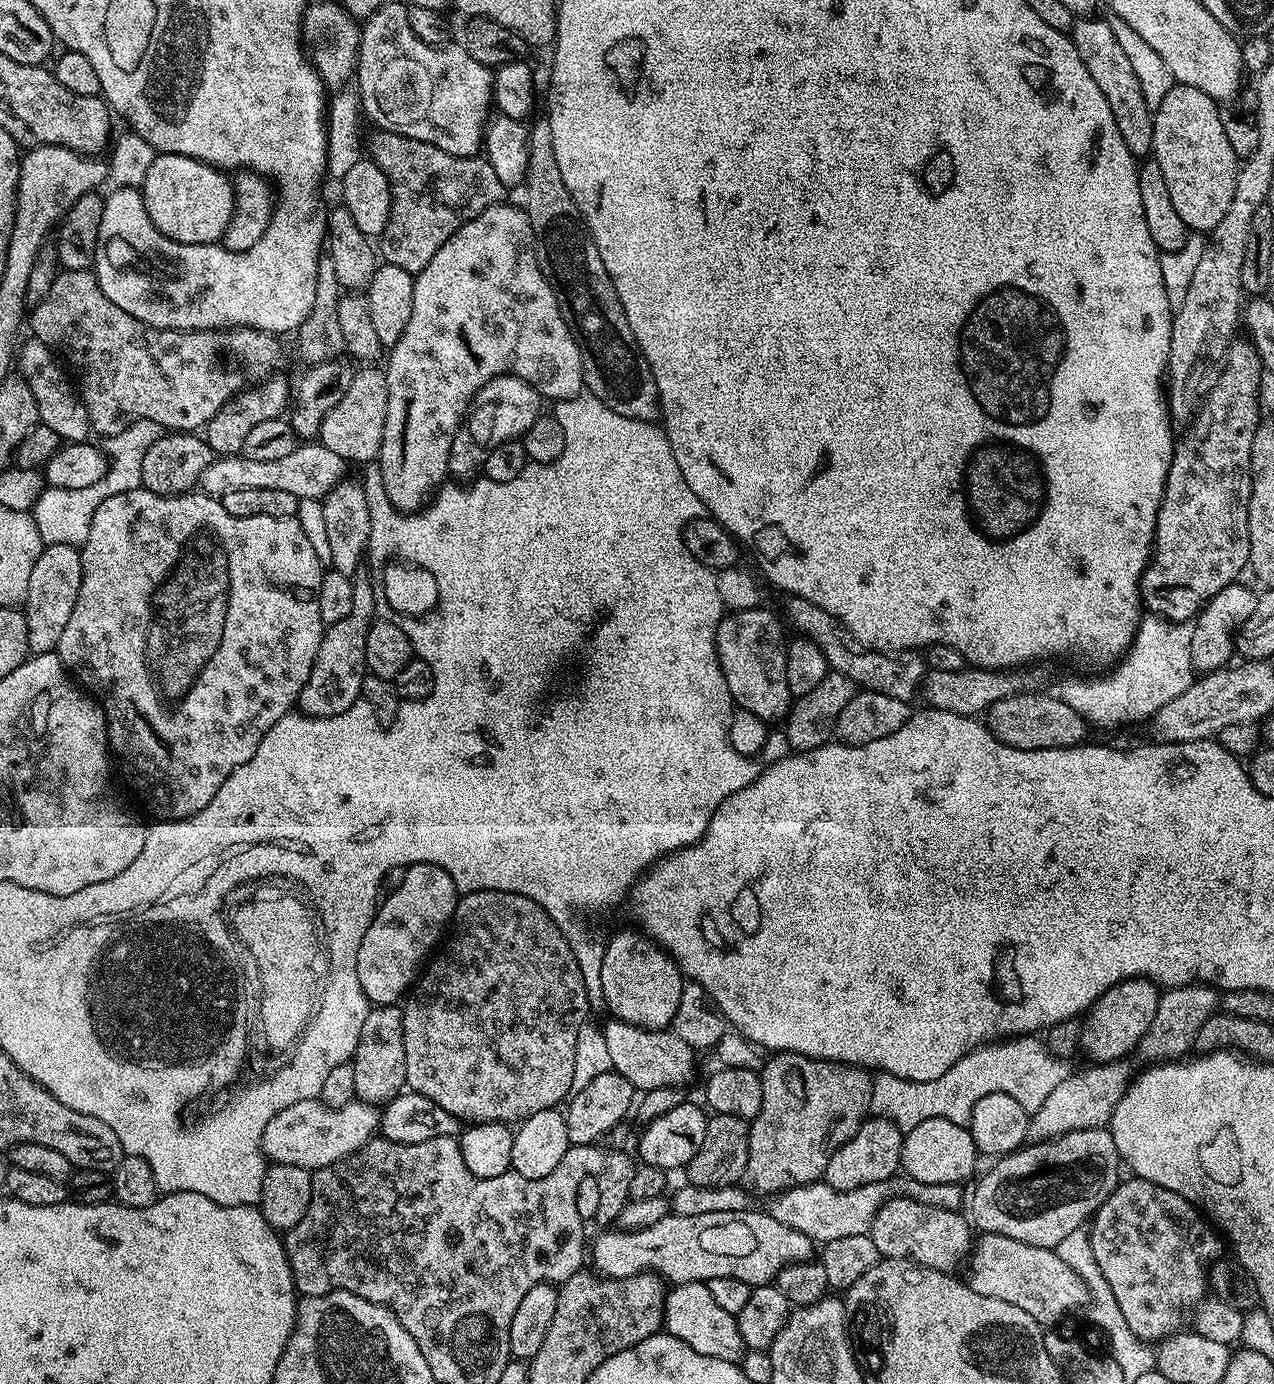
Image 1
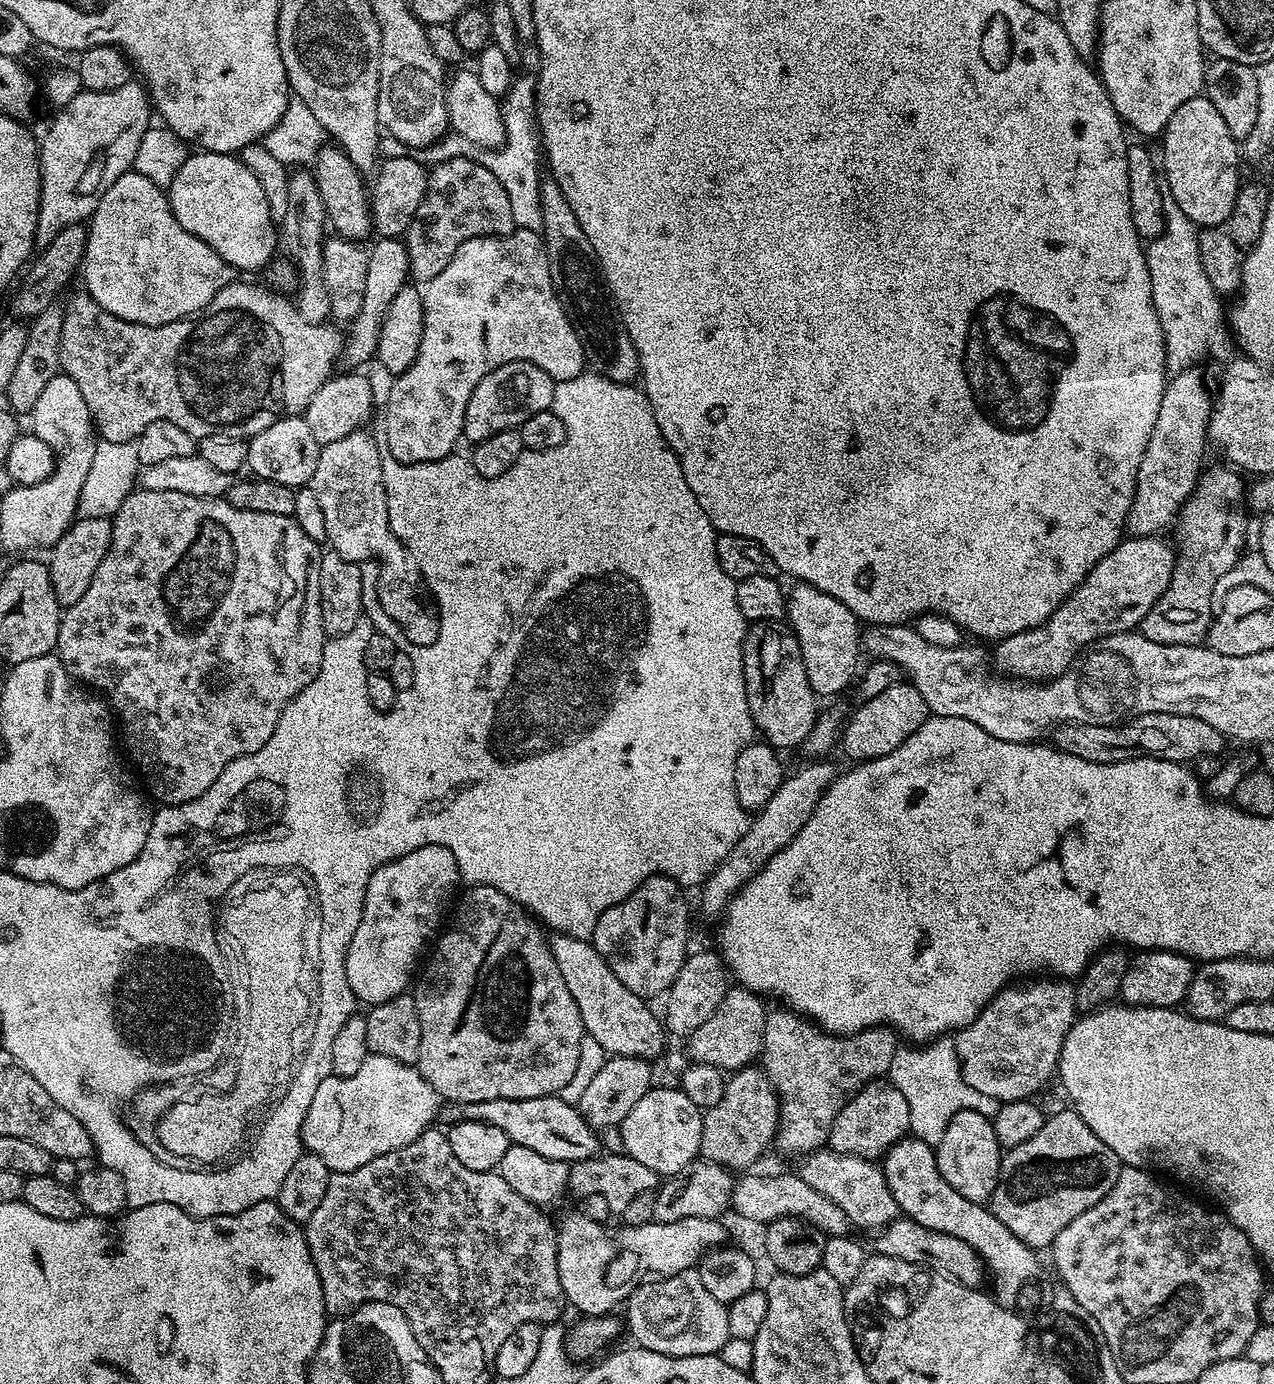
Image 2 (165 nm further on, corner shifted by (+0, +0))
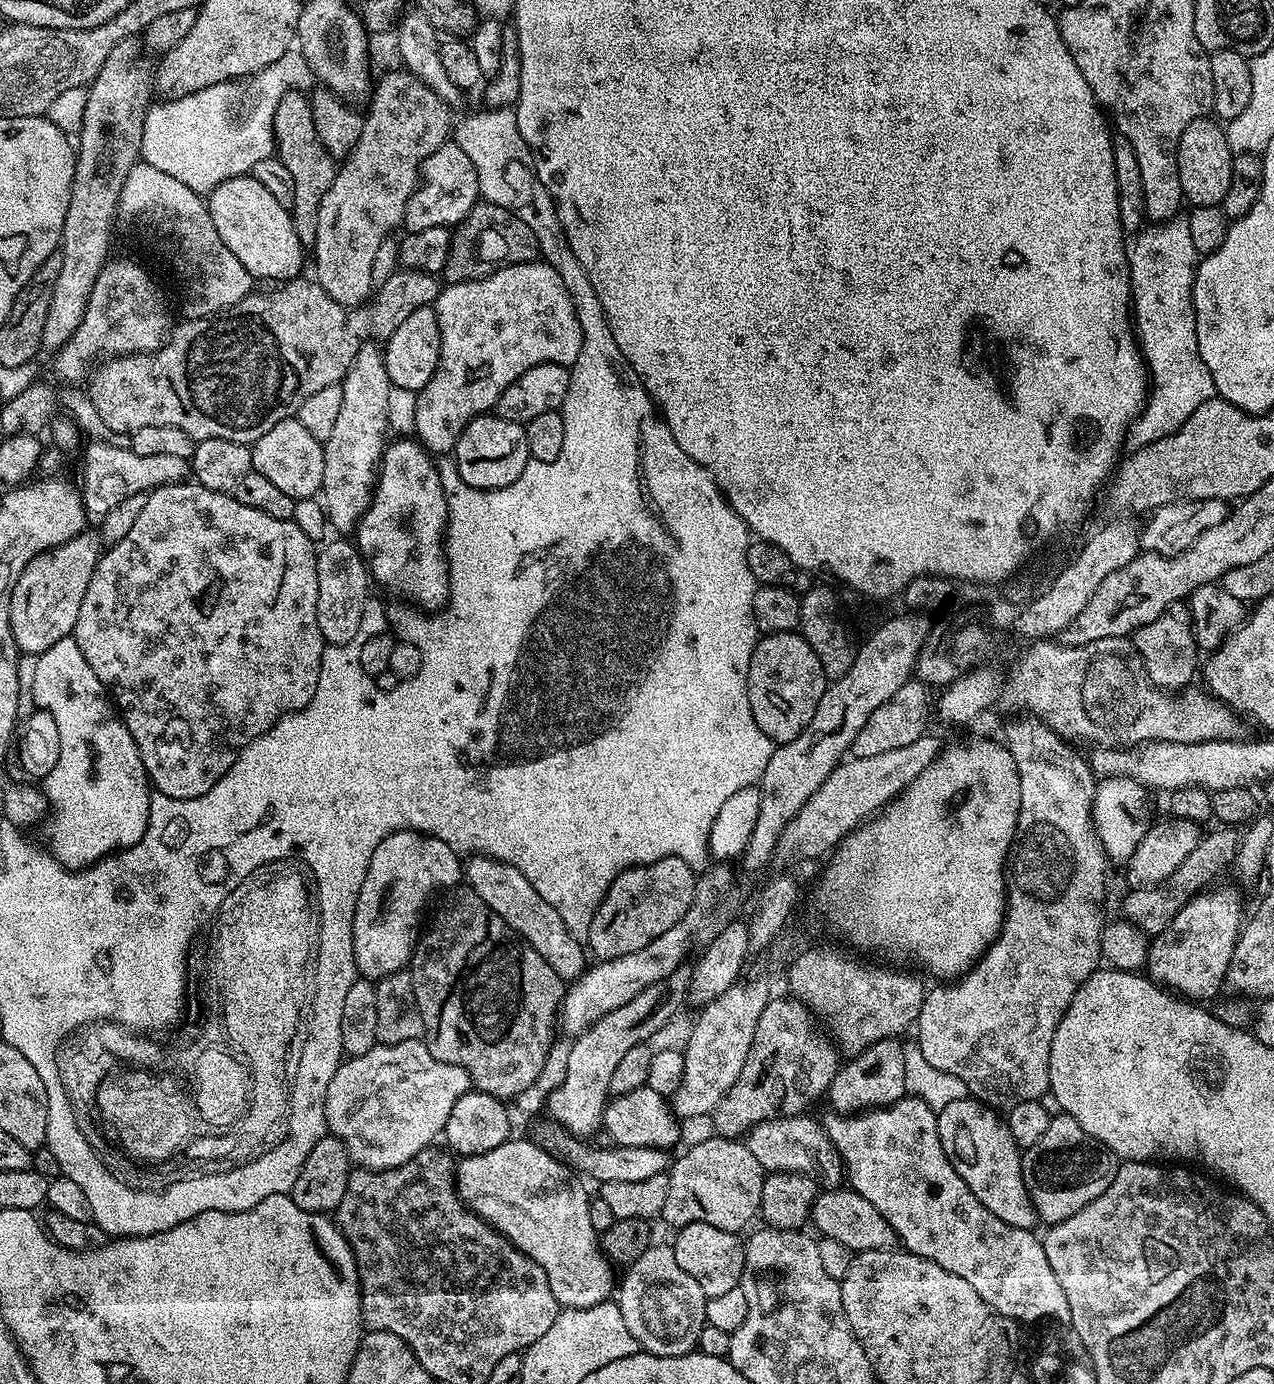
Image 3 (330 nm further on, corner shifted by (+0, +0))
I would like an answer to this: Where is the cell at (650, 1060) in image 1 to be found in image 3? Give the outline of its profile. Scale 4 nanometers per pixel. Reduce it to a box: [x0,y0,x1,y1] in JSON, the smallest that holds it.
[462,855,585,982]

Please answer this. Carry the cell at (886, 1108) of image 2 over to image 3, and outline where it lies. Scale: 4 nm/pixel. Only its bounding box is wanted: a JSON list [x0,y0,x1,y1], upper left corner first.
[826,1039,907,1114]

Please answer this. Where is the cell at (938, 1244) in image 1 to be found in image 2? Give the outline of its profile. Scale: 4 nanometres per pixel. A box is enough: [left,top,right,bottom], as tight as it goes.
[798,1150,901,1230]

